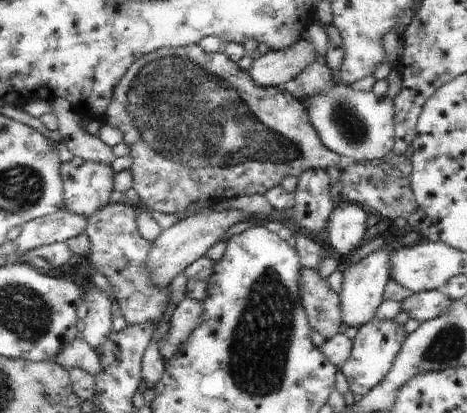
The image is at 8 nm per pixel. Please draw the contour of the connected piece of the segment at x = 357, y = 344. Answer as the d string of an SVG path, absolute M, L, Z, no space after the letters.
M374 318L358 329L353 339L353 352L343 365L343 372L350 381L351 393L365 395L370 392L379 381L383 380L393 368L396 357L402 351L403 343L410 334L403 325L394 320Z

